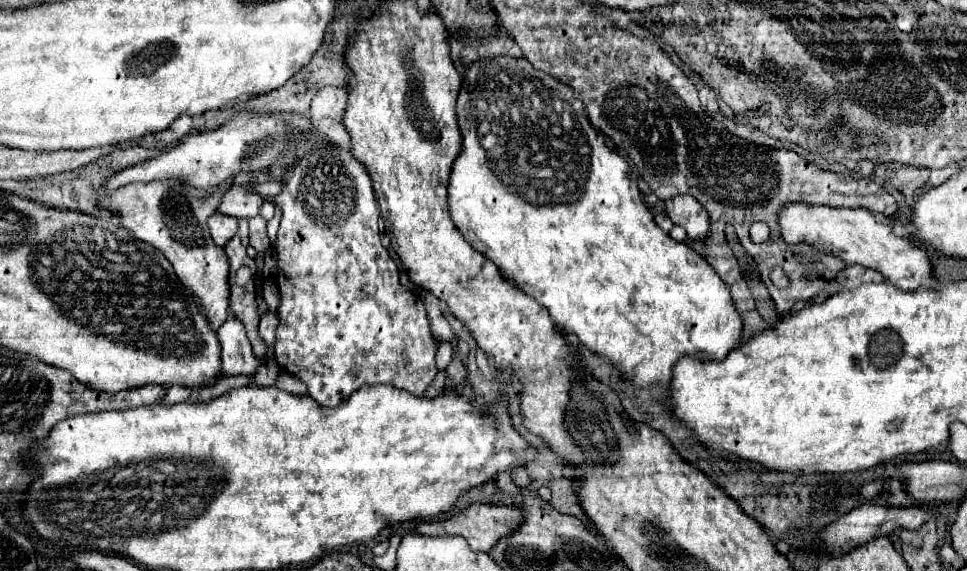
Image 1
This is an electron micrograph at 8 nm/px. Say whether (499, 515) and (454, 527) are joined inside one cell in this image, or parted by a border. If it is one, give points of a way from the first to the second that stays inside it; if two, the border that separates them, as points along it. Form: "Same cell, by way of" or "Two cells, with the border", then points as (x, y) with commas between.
Same cell, by way of (490, 513)

